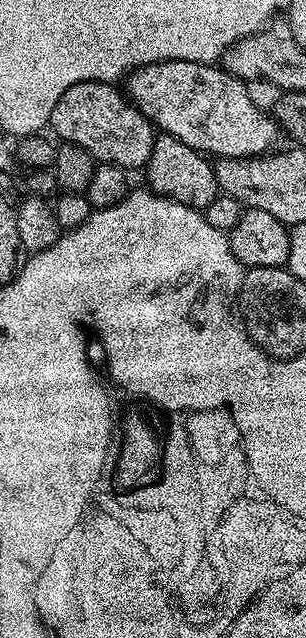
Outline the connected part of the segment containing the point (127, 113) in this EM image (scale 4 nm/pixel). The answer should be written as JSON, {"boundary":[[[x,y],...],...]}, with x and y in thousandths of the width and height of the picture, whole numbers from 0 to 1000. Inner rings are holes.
{"boundary":[[[314,127],[235,133],[183,158],[160,197],[193,212],[203,224],[261,227],[320,255],[363,255],[415,265],[474,263],[503,232],[510,201],[458,177],[458,171],[382,135]]]}

